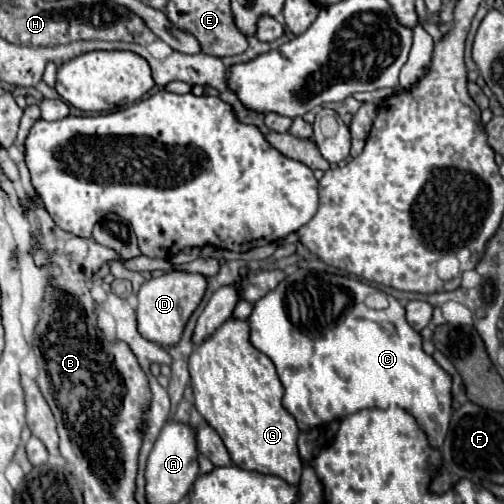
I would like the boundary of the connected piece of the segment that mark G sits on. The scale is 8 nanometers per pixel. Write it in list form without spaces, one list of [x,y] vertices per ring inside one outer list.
[[[226,320],[190,356],[190,376],[196,410],[220,434],[232,462],[244,470],[272,474],[296,486],[302,462],[296,448],[298,426],[282,406],[284,388],[272,360],[256,350],[250,340],[250,326],[244,320]]]

